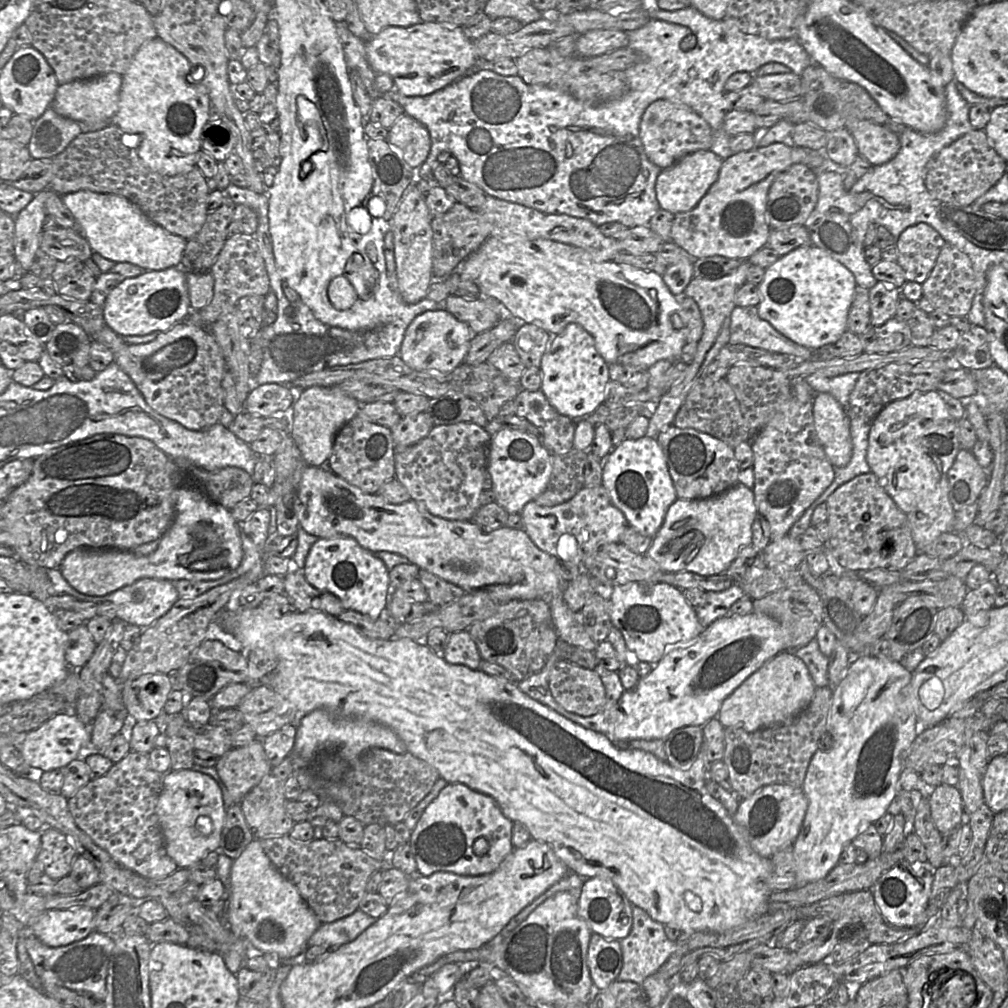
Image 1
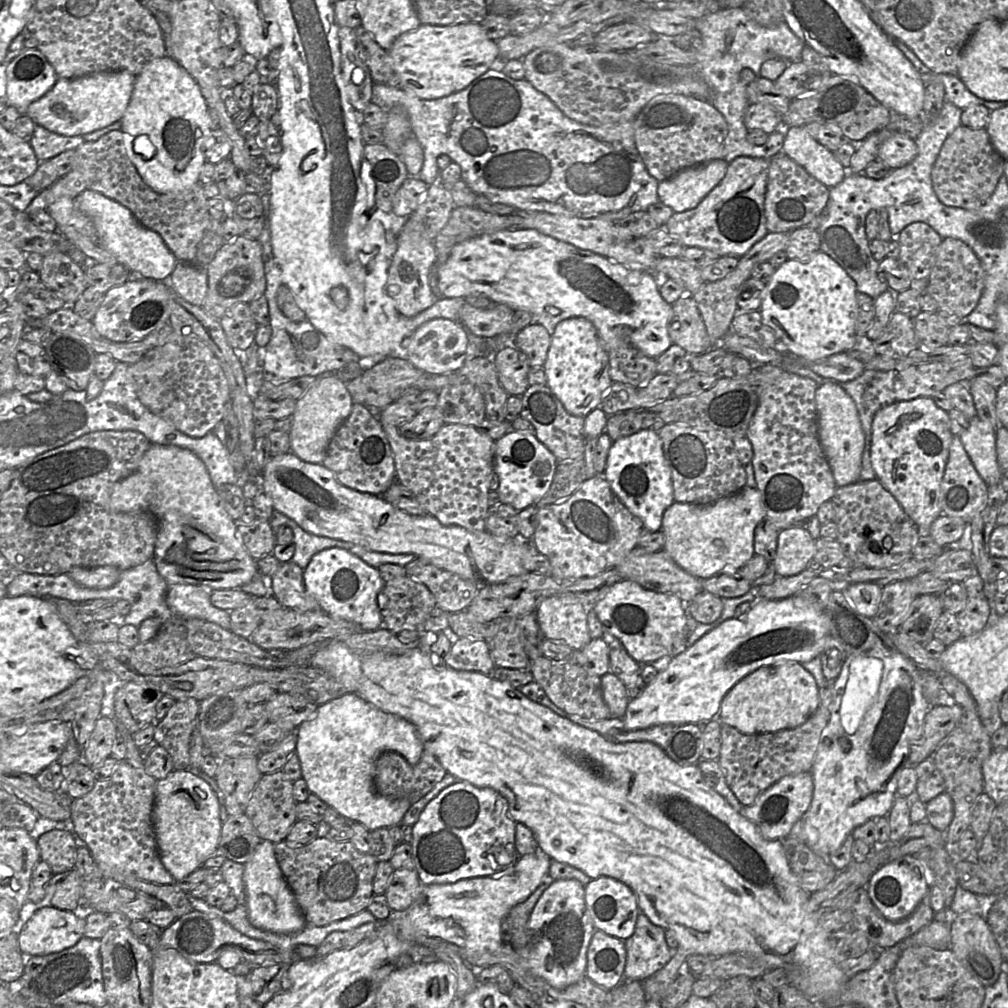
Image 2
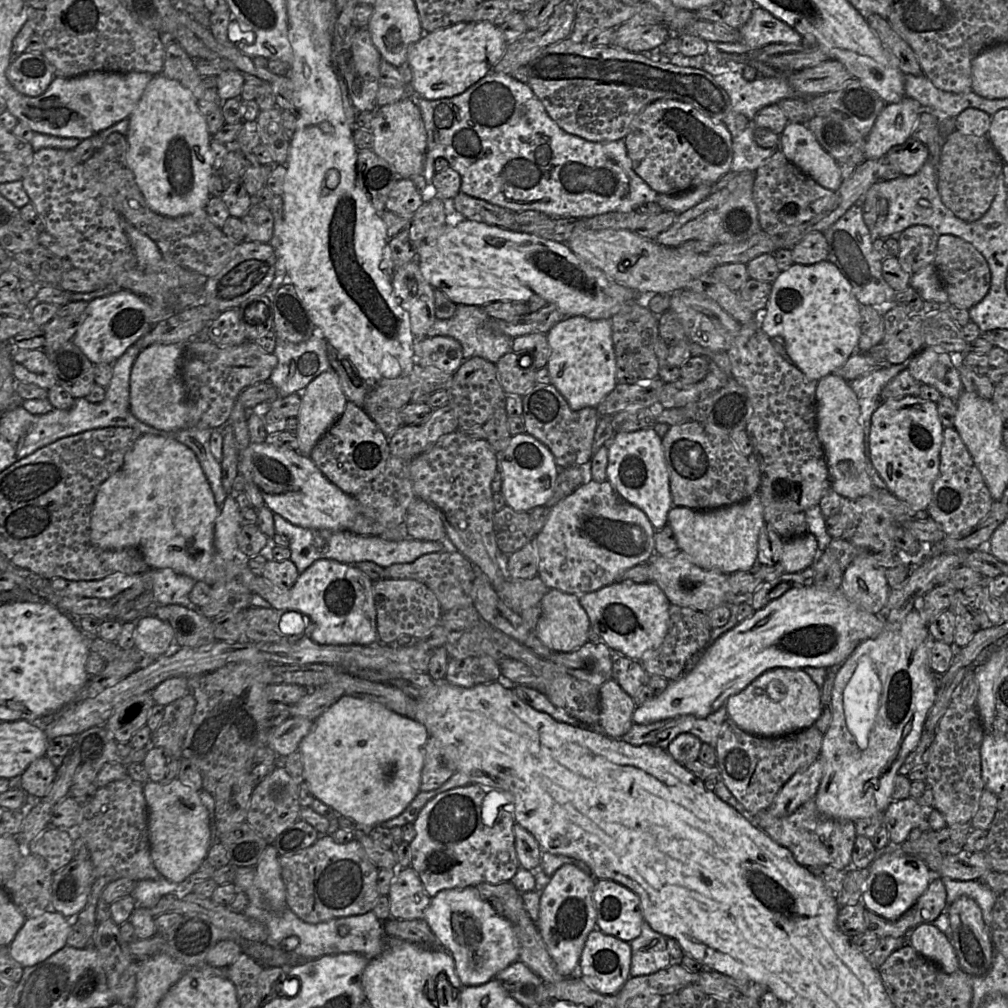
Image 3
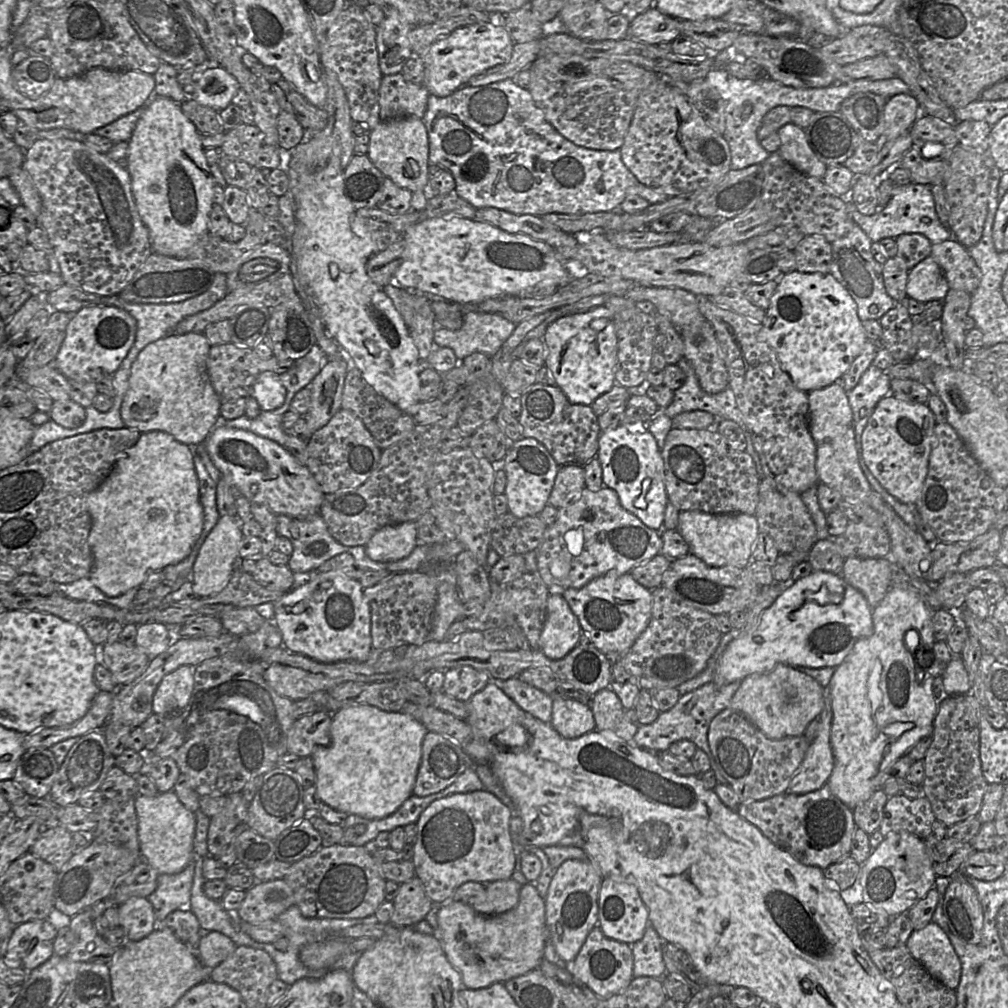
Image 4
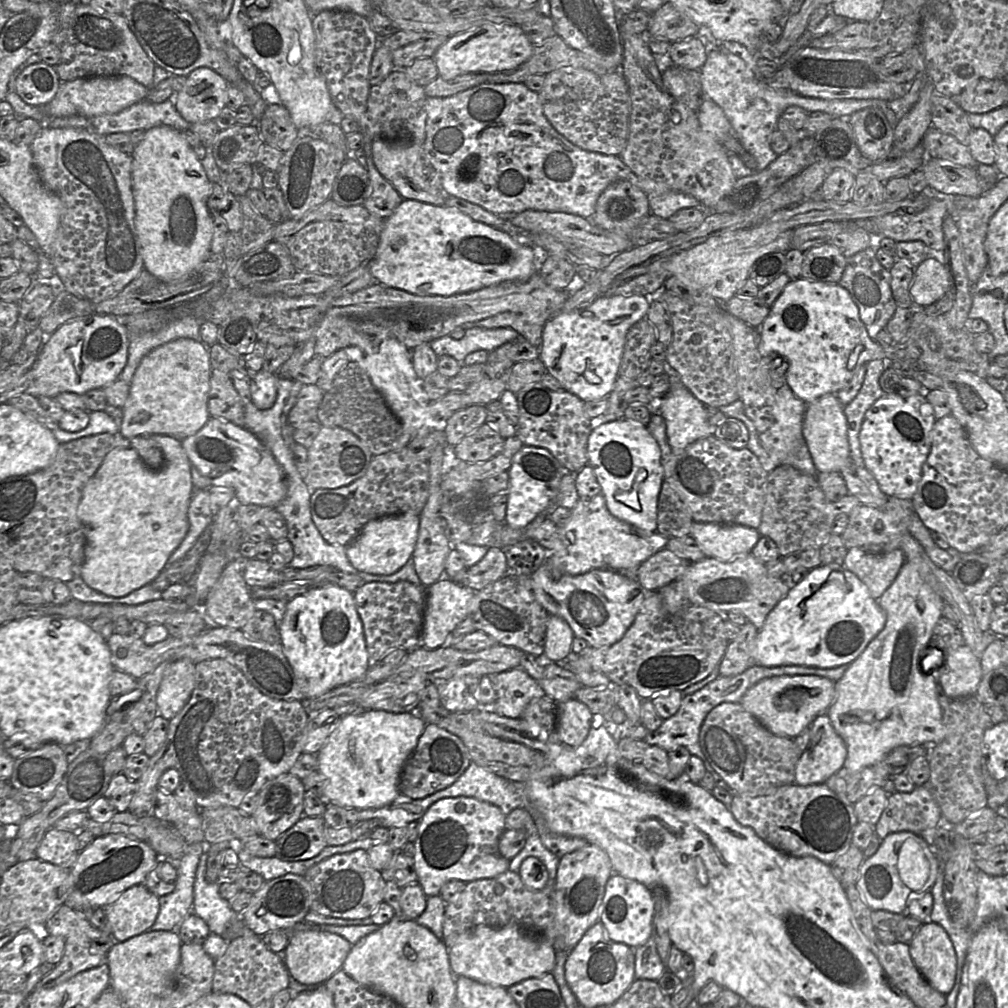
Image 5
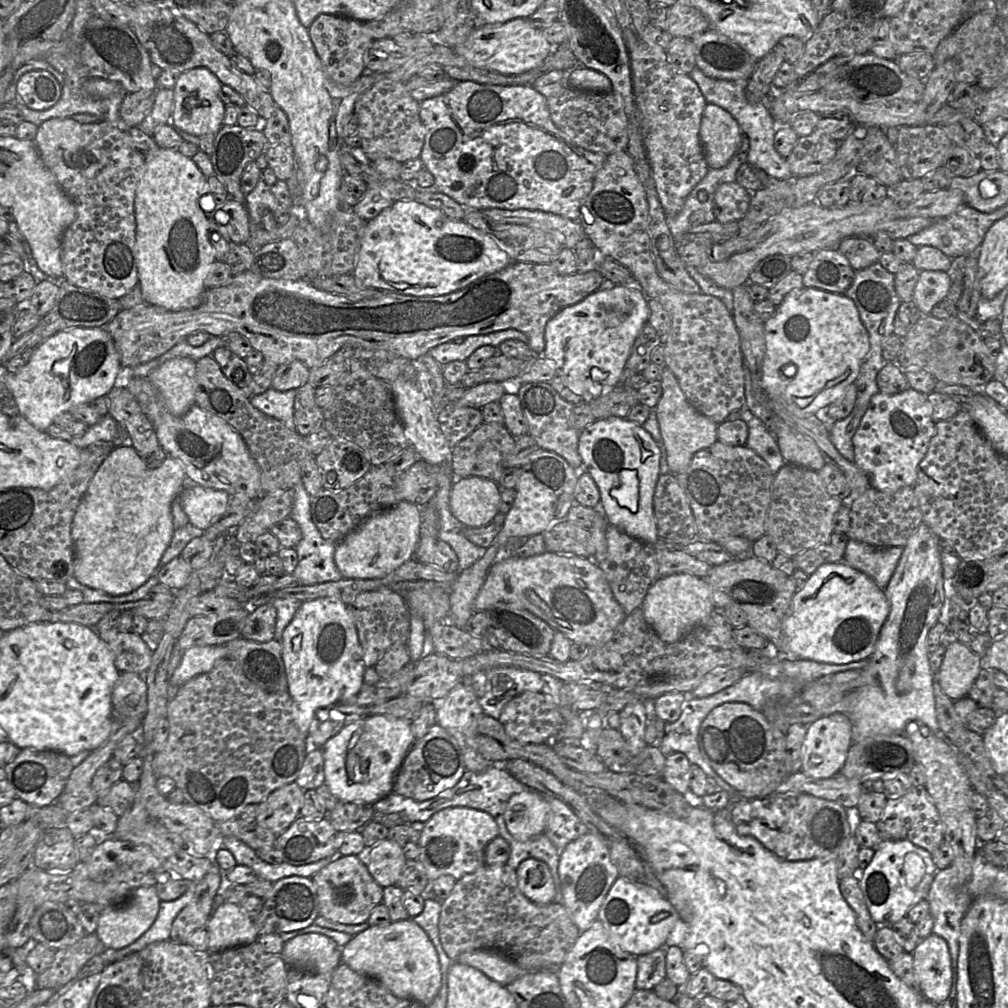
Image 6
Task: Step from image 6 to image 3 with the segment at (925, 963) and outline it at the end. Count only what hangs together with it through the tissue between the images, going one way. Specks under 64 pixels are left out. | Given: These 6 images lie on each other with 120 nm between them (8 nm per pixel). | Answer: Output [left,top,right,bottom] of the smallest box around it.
[908,923,960,973]

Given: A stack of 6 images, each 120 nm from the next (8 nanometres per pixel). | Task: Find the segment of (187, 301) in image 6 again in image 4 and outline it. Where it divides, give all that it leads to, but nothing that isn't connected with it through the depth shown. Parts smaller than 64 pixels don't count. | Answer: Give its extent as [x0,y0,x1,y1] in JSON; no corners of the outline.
[126,95,214,258]

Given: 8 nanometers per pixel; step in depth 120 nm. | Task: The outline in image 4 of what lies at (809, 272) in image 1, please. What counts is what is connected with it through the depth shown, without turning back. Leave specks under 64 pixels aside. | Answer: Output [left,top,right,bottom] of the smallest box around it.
[762,270,868,393]

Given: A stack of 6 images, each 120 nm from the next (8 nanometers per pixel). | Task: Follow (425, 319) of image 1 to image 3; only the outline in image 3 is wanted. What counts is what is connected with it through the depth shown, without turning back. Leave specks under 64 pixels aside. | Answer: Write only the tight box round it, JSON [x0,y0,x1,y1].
[415,336,462,374]

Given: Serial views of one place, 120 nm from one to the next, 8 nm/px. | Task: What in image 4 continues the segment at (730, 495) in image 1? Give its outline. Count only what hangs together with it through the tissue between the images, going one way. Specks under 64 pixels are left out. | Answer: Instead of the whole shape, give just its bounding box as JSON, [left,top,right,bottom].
[677,511,760,568]

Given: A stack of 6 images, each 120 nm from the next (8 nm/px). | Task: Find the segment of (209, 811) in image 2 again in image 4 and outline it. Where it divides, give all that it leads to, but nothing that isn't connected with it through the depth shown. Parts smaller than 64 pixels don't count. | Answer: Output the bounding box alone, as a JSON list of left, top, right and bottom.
[135,792,196,874]

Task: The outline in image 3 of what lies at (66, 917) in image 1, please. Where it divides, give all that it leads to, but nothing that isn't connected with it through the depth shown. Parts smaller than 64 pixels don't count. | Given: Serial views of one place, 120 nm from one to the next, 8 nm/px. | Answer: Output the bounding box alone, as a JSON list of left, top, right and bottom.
[8,909,72,966]

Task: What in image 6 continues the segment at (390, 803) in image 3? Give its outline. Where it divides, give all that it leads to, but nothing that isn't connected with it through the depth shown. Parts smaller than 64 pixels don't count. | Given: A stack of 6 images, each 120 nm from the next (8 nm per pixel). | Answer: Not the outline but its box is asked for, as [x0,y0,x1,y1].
[322,714,415,804]

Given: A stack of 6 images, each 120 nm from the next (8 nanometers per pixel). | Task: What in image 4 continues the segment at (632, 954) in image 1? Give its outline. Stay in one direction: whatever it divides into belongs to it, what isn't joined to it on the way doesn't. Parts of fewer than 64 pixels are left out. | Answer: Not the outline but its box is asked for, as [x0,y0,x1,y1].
[630,925,667,979]

